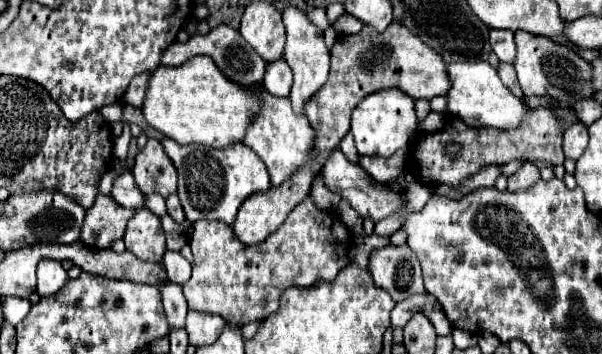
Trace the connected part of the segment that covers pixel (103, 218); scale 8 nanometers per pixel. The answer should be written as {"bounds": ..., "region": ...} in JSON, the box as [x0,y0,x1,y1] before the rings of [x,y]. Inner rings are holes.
{"bounds":[82,195,134,249],"region":[[[98,195],[94,205],[86,211],[82,227],[82,243],[94,249],[106,249],[114,239],[122,239],[128,219],[134,215],[132,209],[116,205],[110,195]]]}

